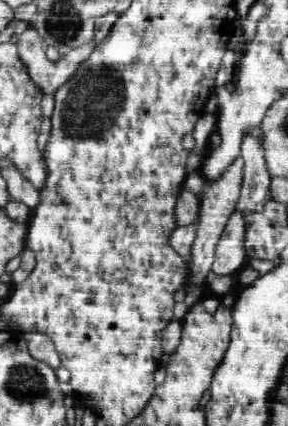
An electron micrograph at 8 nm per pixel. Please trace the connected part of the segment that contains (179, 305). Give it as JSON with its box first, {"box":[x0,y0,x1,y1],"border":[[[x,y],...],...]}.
{"box":[174,156,245,320],"border":[[[243,156],[236,157],[231,164],[227,166],[227,169],[219,176],[218,180],[213,181],[213,184],[200,194],[201,198],[201,223],[196,234],[195,242],[193,243],[193,268],[190,268],[191,278],[189,278],[189,286],[186,299],[184,301],[177,301],[175,303],[174,318],[175,320],[182,320],[188,312],[187,308],[190,308],[195,302],[200,301],[200,290],[205,285],[204,280],[206,275],[212,270],[212,264],[214,263],[215,251],[217,243],[221,238],[222,232],[229,221],[229,218],[236,212],[239,205],[239,197],[243,190],[243,182],[245,182],[245,160]]]}

